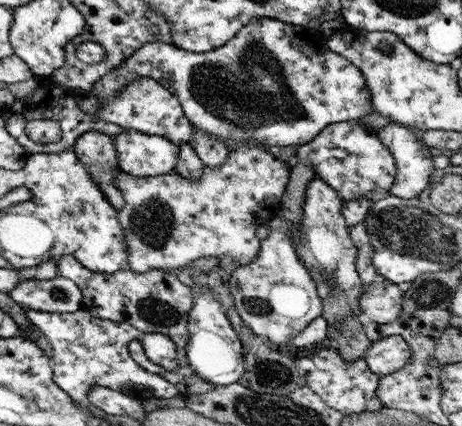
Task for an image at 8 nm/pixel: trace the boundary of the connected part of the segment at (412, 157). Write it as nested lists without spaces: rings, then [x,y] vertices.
[[[389,123],[384,128],[377,131],[378,138],[382,144],[388,148],[397,165],[396,178],[392,183],[392,190],[384,191],[385,197],[398,197],[403,199],[412,199],[428,186],[430,175],[436,169],[433,162],[433,156],[428,152],[428,147],[414,136],[409,127],[398,123]]]

